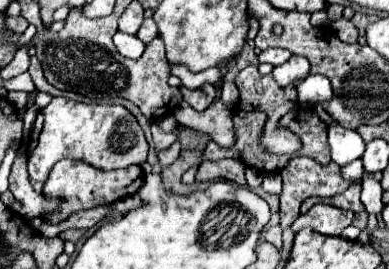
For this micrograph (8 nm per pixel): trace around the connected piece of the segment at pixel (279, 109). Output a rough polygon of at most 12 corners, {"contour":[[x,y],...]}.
{"contour":[[248,65],[236,77],[240,101],[278,121],[298,105],[296,87]]}

